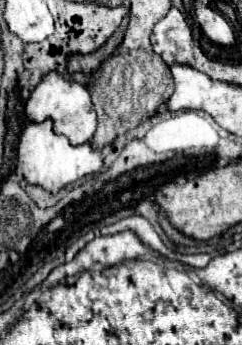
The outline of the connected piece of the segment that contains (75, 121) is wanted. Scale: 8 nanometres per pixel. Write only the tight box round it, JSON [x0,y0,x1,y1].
[25,73,97,145]

